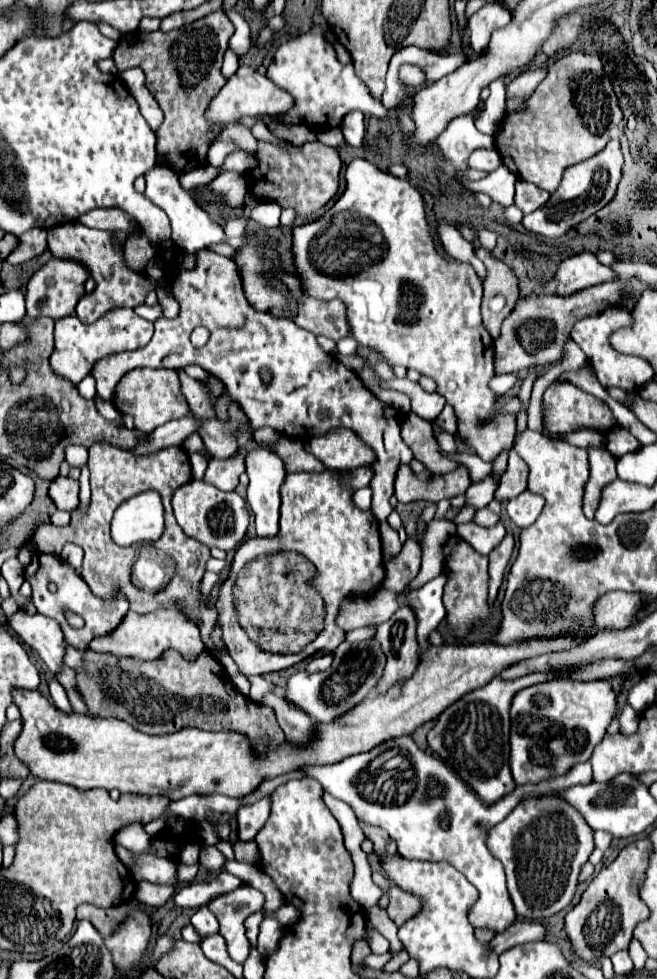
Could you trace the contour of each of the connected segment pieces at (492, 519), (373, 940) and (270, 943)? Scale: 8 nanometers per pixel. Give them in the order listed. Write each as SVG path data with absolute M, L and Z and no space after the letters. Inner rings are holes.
M487 507L477 510L473 521L484 527L492 527L499 521L499 516L490 512Z
M368 928L368 944L370 944L374 954L384 954L384 952L388 952L388 946L390 946L388 940L372 928Z
M264 918L260 924L260 936L258 936L258 952L266 954L276 948L276 942L284 934L284 928L274 918Z

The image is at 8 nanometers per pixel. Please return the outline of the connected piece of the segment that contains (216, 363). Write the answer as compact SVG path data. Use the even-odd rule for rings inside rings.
M198 250L194 268L176 266L176 276L168 280L168 290L180 304L178 316L158 318L148 346L136 352L110 354L96 362L92 376L96 378L98 394L110 400L116 382L134 368L184 368L198 364L226 386L232 400L246 410L254 428L270 426L282 436L310 440L344 426L358 434L376 454L376 460L368 466L374 472L370 480L372 514L380 522L386 520L392 512L390 499L398 466L412 462L412 450L400 436L400 410L378 400L354 370L348 370L336 356L326 354L312 332L298 328L288 318L256 310L246 300L236 264L230 258L212 250ZM194 326L210 330L210 338L202 348L194 348L190 342ZM262 368L272 372L268 384L260 378Z

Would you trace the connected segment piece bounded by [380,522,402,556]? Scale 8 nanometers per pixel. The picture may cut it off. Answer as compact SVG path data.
M382 522L382 524L380 524L380 530L384 530L382 550L388 550L388 554L396 556L396 554L400 552L400 548L402 548L402 544L400 544L400 540L398 540L398 532L392 530L392 528L388 526L388 522Z

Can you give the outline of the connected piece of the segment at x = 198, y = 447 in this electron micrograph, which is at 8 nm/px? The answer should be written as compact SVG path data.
M190 434L188 438L184 438L184 442L182 442L182 448L188 452L188 454L194 454L194 452L200 452L206 460L212 460L212 454L208 452L208 448L204 446L204 442L202 442L202 438L198 436L198 434Z

